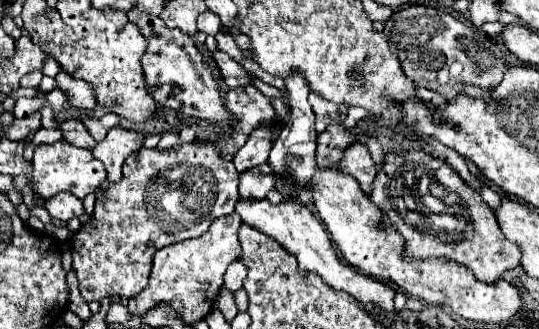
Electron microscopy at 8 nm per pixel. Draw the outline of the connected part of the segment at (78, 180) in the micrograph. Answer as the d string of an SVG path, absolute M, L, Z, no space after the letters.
M56 141L52 145L38 145L34 151L32 159L34 167L34 191L40 193L44 199L50 199L58 195L60 191L68 191L76 195L78 199L84 199L88 193L92 193L104 179L106 179L106 169L98 159L94 159L90 149L80 149L70 145L68 141Z

